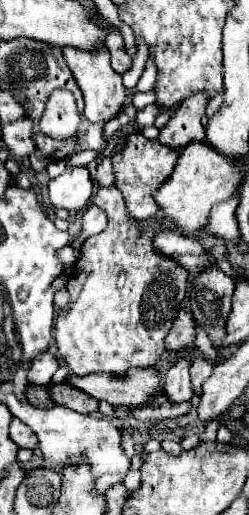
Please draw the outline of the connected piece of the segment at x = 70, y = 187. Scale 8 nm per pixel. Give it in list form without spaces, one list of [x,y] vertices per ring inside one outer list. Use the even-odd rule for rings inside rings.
[[[69,167],[63,175],[49,181],[49,201],[57,209],[79,211],[87,205],[93,183],[85,167]]]

